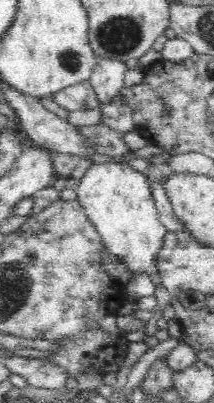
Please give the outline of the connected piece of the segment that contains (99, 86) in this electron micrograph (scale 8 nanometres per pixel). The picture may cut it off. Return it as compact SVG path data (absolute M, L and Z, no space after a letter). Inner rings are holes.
M100 60L89 81L100 105L110 104L121 95L127 70L124 63Z

